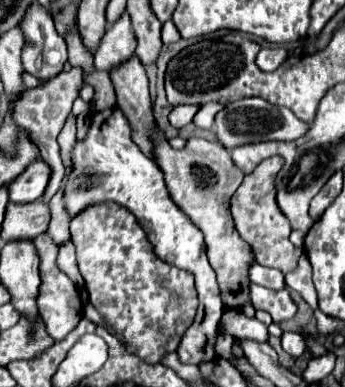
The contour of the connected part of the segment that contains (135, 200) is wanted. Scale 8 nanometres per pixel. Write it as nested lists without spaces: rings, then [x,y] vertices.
[[[113,106],[101,112],[95,112],[91,116],[91,126],[87,130],[85,140],[75,142],[71,150],[71,162],[73,170],[67,170],[65,186],[63,186],[63,200],[65,208],[71,218],[75,218],[79,212],[89,208],[97,202],[117,202],[119,206],[125,206],[129,212],[135,214],[139,224],[143,226],[149,242],[153,244],[155,254],[177,268],[183,268],[195,276],[195,288],[199,292],[199,304],[203,308],[203,320],[201,324],[193,324],[183,334],[177,356],[183,364],[203,364],[213,362],[217,358],[215,342],[219,334],[219,324],[223,316],[223,302],[219,296],[219,286],[215,280],[215,272],[211,264],[207,262],[207,252],[203,244],[201,230],[173,204],[161,168],[145,158],[141,150],[137,150],[137,144],[131,140],[129,122],[123,116],[123,112]]]

